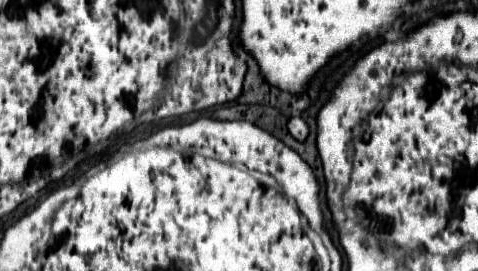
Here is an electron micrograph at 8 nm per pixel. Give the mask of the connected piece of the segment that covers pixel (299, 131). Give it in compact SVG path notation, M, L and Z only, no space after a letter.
M292 116L292 118L288 120L288 132L290 132L296 140L304 142L306 136L308 136L308 126L306 126L306 122L304 122L300 116Z

